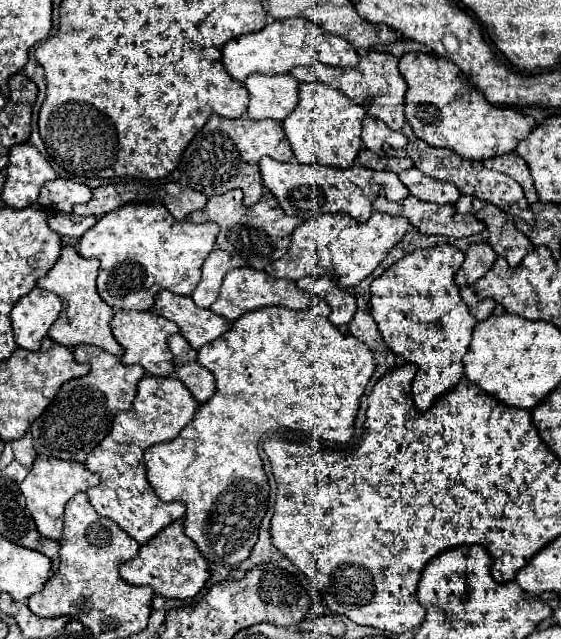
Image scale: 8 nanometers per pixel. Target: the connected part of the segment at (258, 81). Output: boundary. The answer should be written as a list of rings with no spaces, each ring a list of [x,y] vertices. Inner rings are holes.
[[[252,73],[244,81],[250,93],[248,117],[262,121],[262,119],[276,119],[284,121],[298,105],[298,81],[290,75],[262,75]]]

